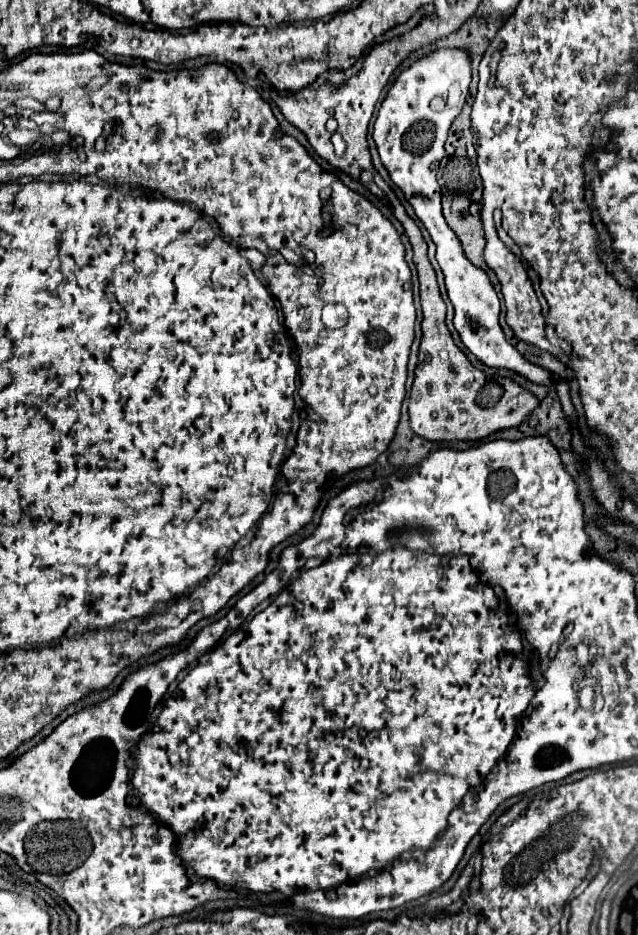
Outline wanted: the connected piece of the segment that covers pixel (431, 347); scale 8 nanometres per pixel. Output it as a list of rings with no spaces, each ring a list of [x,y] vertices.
[[[391,194],[387,198],[381,198],[385,204],[389,202],[389,208],[395,210],[395,218],[403,224],[409,242],[413,246],[413,262],[417,266],[419,284],[421,284],[421,308],[423,308],[423,340],[419,348],[419,364],[415,370],[415,382],[411,388],[409,398],[409,422],[415,434],[423,436],[431,442],[441,440],[481,440],[489,434],[495,434],[503,428],[519,426],[525,416],[537,408],[539,398],[521,388],[511,378],[497,380],[497,388],[493,388],[493,394],[481,394],[481,388],[491,380],[489,374],[479,372],[467,356],[455,346],[447,326],[445,326],[445,304],[439,294],[435,270],[427,260],[427,244],[421,236],[421,230],[415,226],[415,222],[407,216],[403,204]]]

